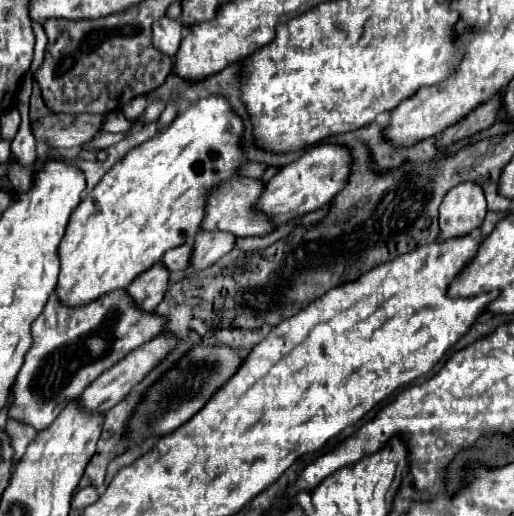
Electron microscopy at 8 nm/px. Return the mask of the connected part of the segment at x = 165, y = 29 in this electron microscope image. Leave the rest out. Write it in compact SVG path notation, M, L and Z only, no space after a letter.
M163 16L153 24L153 44L161 52L173 56L179 50L183 32L185 32L185 26L179 20L171 20L169 16Z

